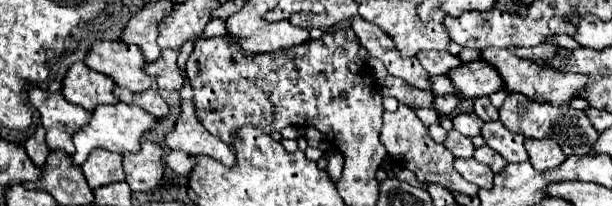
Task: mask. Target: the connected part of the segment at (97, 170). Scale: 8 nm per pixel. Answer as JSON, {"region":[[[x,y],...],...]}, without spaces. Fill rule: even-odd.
{"region":[[[92,150],[88,160],[82,164],[82,172],[92,190],[106,184],[122,182],[124,180],[122,154],[114,154],[108,150]]]}

